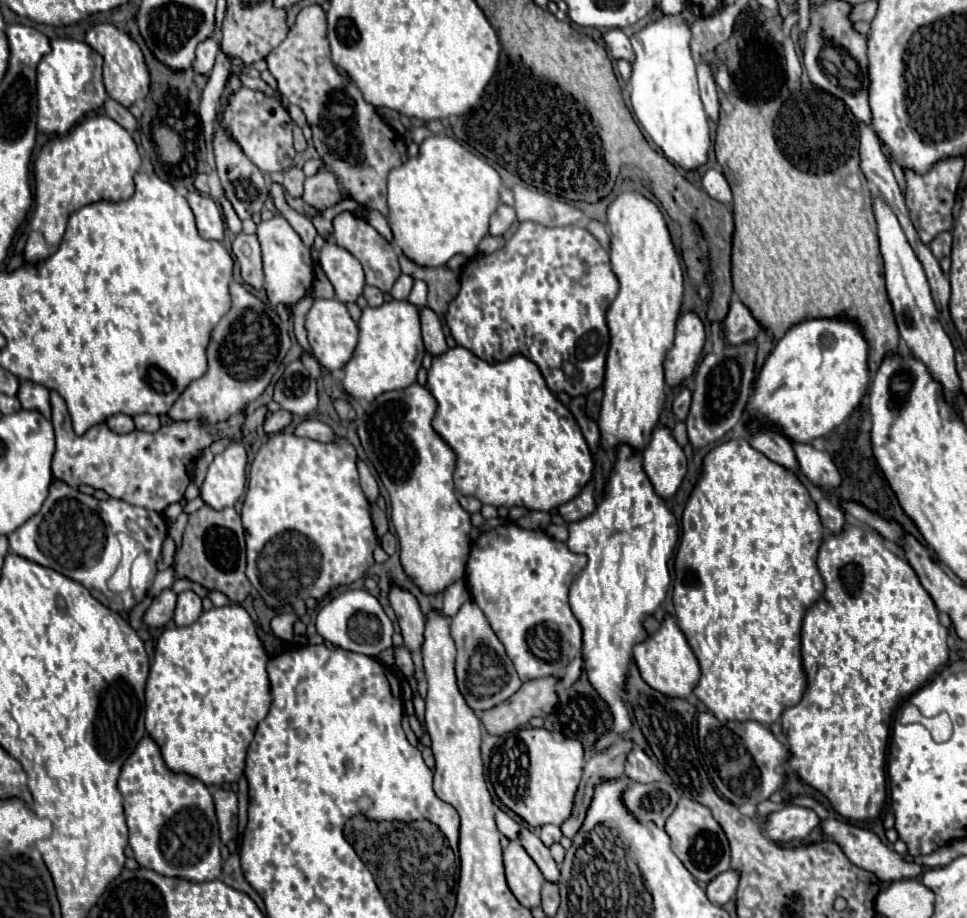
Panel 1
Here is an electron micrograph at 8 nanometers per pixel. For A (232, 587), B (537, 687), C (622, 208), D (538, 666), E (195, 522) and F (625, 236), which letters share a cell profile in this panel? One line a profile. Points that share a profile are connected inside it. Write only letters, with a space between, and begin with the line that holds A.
A E
B
C F
D

